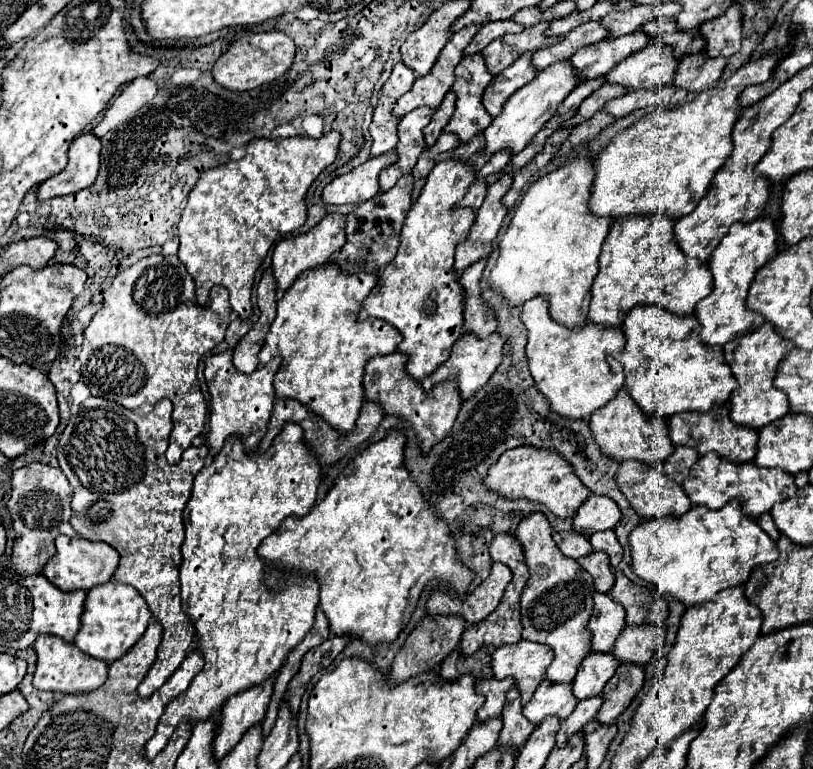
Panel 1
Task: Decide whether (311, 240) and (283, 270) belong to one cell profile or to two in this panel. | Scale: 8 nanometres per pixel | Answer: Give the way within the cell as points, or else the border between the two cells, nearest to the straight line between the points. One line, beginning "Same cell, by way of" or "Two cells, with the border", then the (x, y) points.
Same cell, by way of (299, 251), (295, 270)

